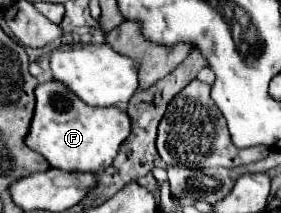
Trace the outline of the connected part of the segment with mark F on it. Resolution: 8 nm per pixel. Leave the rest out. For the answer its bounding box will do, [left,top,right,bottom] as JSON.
[25,81,131,173]

